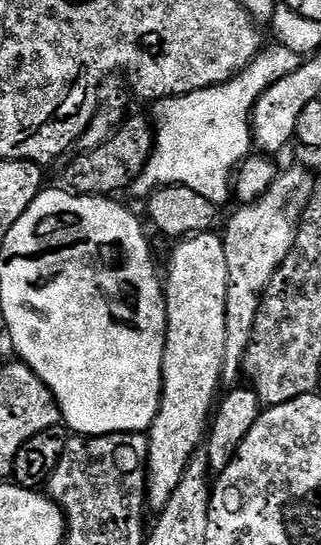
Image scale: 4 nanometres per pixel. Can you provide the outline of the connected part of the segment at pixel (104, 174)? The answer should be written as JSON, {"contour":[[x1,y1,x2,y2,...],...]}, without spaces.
{"contour":[[132,116,125,117,124,121,117,126,116,131,102,144,98,144,98,148,77,153,77,158,64,170,63,189,72,191,73,194,103,196,116,196,119,195,119,190,127,191,151,158,153,137,154,126,147,117,146,119,132,118]]}

